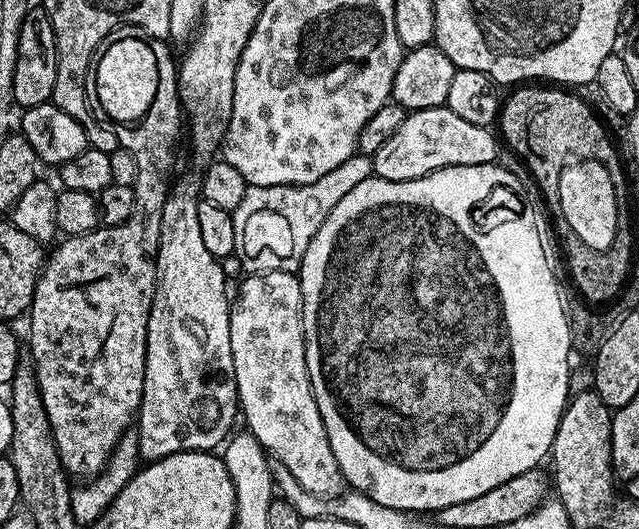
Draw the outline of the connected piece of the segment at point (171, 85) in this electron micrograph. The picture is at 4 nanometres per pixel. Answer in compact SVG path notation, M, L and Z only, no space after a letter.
M120 25L98 44L92 55L86 101L98 122L107 125L116 135L119 146L130 152L138 168L138 174L132 178L136 207L123 225L102 225L91 233L66 237L63 245L55 244L54 254L45 258L28 310L28 356L34 363L40 399L48 415L62 467L71 478L91 479L102 473L118 441L135 424L142 402L148 315L154 298L160 218L164 215L164 203L175 176L174 148L178 145L178 132L184 129L184 114L178 100L176 61L170 58L166 44L163 38L148 35L148 31L138 25Z

